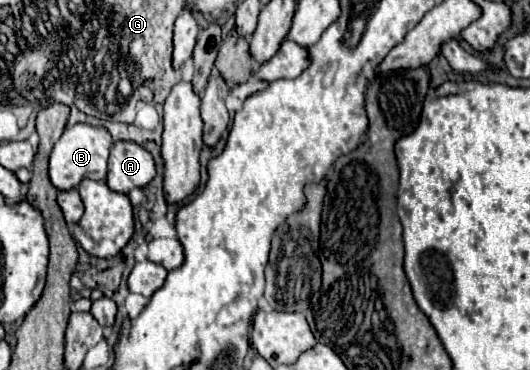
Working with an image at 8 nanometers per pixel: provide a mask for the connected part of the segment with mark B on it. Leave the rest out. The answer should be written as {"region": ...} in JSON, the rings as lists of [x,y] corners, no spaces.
{"region":[[[82,122],[74,124],[74,126],[66,126],[50,154],[52,184],[58,190],[70,190],[70,188],[76,188],[84,178],[104,180],[110,146],[112,146],[112,136],[104,126],[92,126],[92,124],[82,124]]]}

